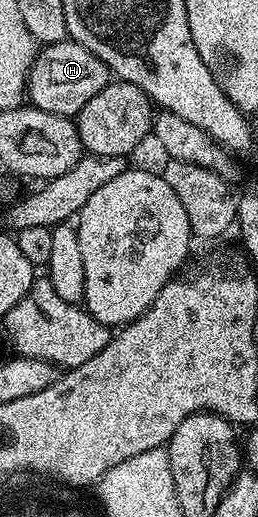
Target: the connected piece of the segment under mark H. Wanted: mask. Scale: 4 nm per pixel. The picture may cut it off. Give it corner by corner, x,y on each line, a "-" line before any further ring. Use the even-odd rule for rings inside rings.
71,38
62,42
43,45
36,53
36,60
28,72
27,99
31,107
46,110
46,114
58,114
74,118
110,82
107,66
86,46

